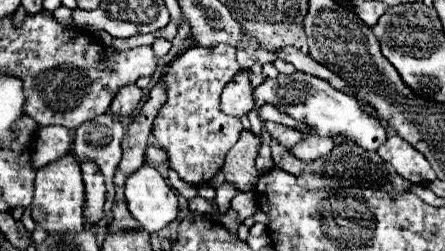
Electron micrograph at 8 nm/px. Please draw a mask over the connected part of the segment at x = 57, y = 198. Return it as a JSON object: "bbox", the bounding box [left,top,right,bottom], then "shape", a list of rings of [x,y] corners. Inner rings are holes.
{"bbox":[32,152,85,232],"shape":[[[68,152],[66,156],[46,164],[36,172],[36,190],[34,190],[34,212],[32,218],[46,230],[46,232],[82,232],[84,228],[85,191],[80,172],[80,164]]]}

